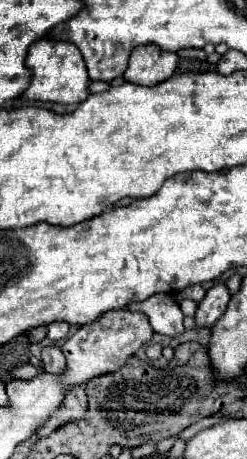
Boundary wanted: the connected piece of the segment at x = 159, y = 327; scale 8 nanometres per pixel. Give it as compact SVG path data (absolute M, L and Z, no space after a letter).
M167 293L151 295L149 299L139 303L127 303L125 309L145 313L149 317L151 327L157 333L171 335L171 337L183 333L183 313L179 309L179 303Z

